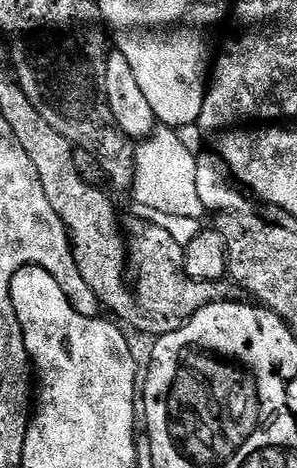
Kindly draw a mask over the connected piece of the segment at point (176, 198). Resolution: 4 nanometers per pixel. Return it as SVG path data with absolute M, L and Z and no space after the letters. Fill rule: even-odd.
M158 124L154 133L135 149L131 197L143 207L167 217L195 221L206 216L197 190L197 157L182 144L178 132Z

